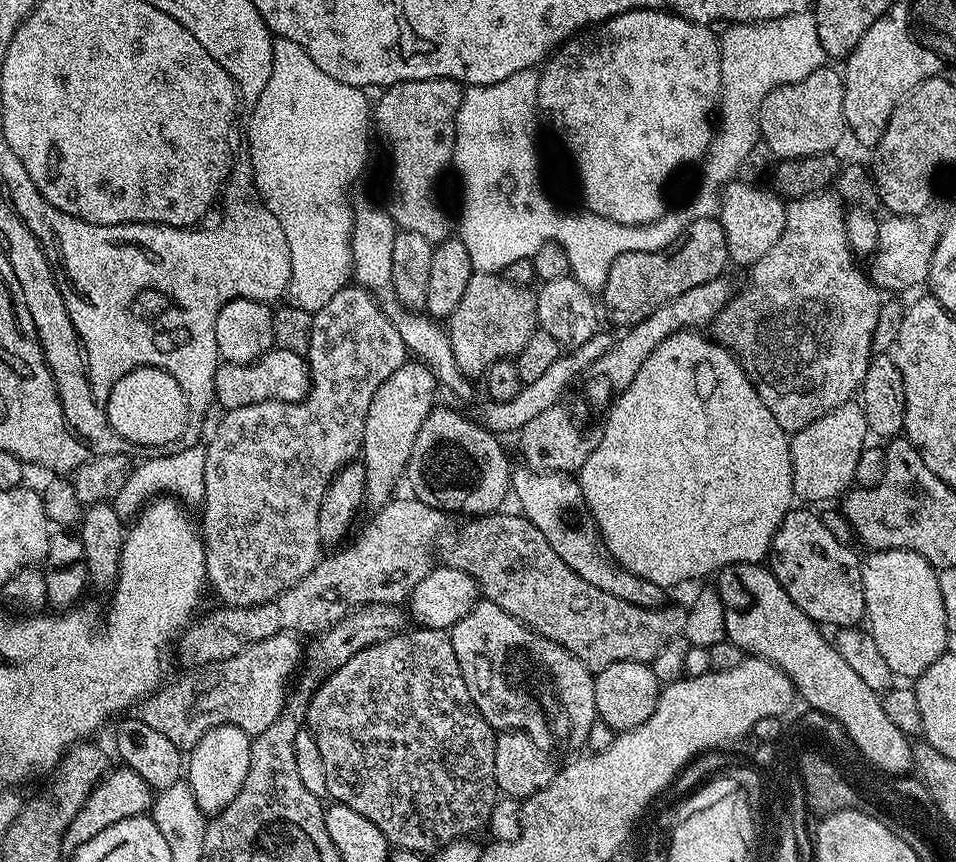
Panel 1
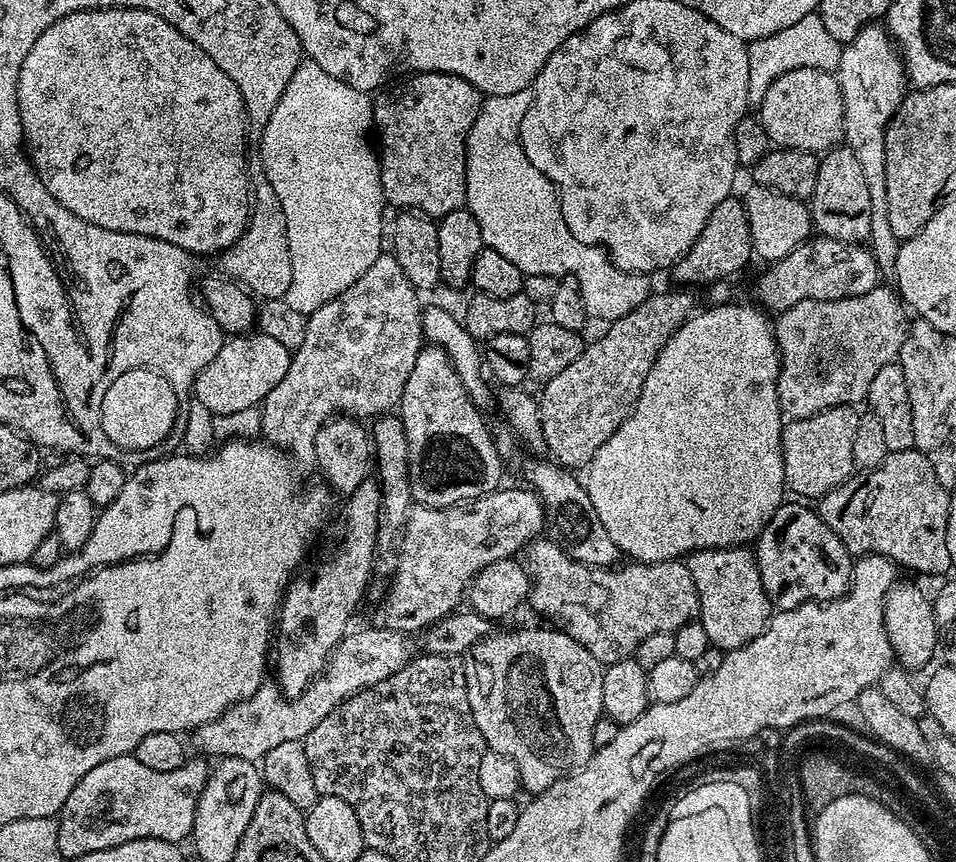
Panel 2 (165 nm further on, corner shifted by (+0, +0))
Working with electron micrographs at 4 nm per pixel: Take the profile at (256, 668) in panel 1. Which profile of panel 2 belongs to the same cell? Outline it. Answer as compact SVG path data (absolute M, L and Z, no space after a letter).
M379 626L364 628L361 632L349 631L347 636L341 638L338 647L332 651L332 657L328 660L328 665L324 668L323 673L312 681L312 685L302 695L289 698L280 691L275 683L265 682L253 696L239 700L237 704L227 708L214 722L195 729L190 736L192 744L200 751L197 753L208 758L229 756L253 762L263 761L264 756L270 754L270 750L274 750L274 746L278 746L282 742L294 742L295 740L302 742L306 739L310 730L314 730L314 726L318 726L318 722L322 722L322 718L326 718L326 714L330 714L343 700L349 700L362 689L374 686L378 682L390 678L390 674L402 670L402 666L406 666L410 659L408 640L409 637L405 633L391 632L389 628Z

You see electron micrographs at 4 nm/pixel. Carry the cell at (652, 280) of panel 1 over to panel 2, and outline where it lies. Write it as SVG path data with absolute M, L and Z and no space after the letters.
M735 195L726 197L718 206L714 206L714 214L706 218L706 226L702 226L702 234L698 234L698 242L686 250L684 257L674 265L670 275L677 280L677 285L692 286L688 284L712 284L715 280L724 280L727 276L732 276L735 272L740 272L748 264L748 259L753 259L752 239L750 238L750 222L746 218L743 199Z

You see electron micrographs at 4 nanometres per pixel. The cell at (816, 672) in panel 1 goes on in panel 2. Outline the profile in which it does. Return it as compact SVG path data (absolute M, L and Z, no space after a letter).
M751 547L703 548L687 557L686 563L690 570L690 578L694 578L694 586L698 590L700 603L698 622L706 632L706 638L711 647L725 650L741 648L764 632L764 627L773 615L774 605L762 586L762 574L758 570L756 554Z

